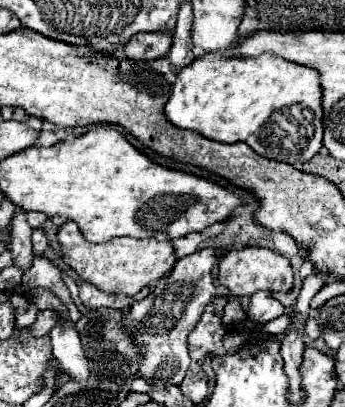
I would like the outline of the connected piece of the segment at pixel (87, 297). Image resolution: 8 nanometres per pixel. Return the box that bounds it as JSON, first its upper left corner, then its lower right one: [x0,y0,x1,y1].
[78,282,148,310]

